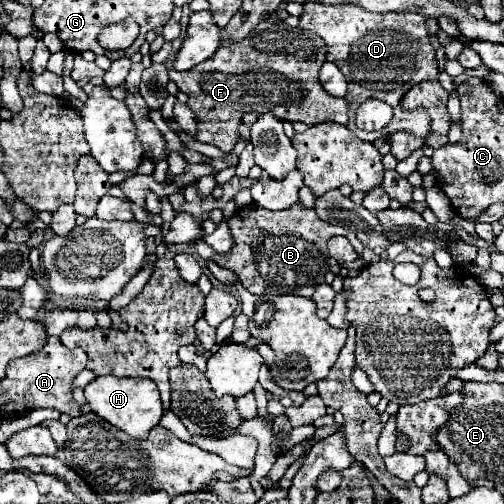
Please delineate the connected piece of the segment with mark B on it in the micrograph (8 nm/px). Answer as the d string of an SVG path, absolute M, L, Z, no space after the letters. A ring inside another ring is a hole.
M296 202L288 210L270 212L258 206L238 208L228 220L234 246L228 254L214 254L220 268L232 270L250 294L298 294L310 298L314 288L324 282L328 272L326 242L336 236L348 236L350 230L336 224L322 224L312 208Z

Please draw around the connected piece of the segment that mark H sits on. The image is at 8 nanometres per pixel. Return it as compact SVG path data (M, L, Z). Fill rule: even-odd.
M96 376L86 388L86 402L90 404L92 412L110 422L112 426L120 428L122 432L130 434L132 438L144 440L150 428L158 426L164 408L160 402L158 386L148 378L116 378L116 376Z

